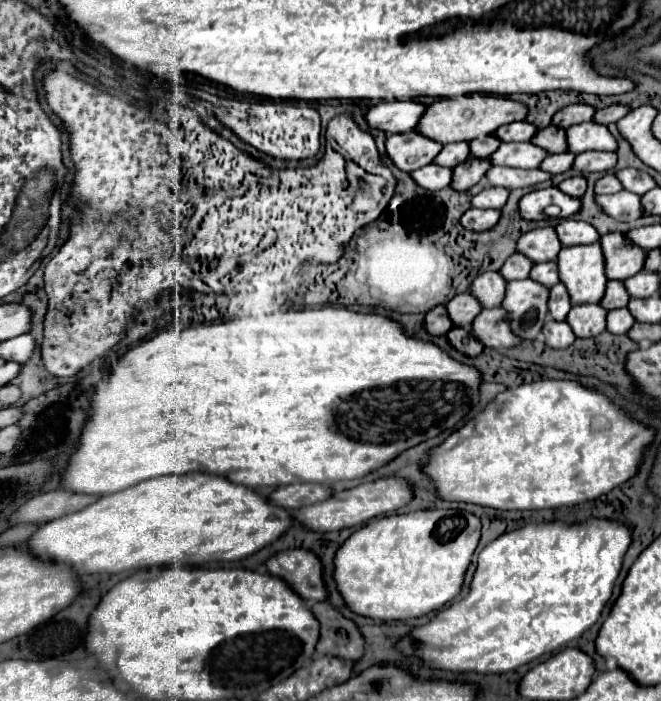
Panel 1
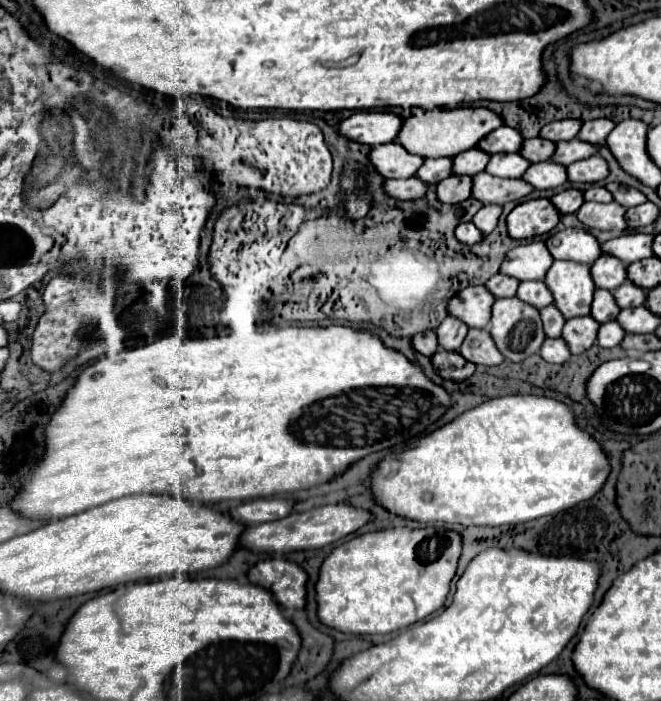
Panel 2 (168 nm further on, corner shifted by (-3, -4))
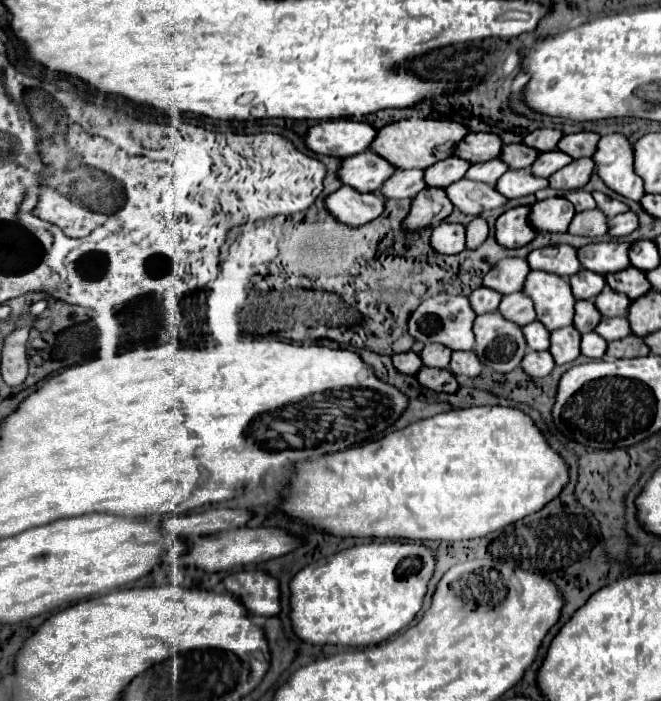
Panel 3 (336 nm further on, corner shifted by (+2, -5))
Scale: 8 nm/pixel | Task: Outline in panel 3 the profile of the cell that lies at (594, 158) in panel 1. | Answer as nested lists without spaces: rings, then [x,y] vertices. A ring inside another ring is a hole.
[[[580,158],[572,164],[560,168],[560,172],[554,172],[550,176],[550,188],[562,188],[562,190],[578,190],[584,188],[594,174],[596,164],[592,158]]]

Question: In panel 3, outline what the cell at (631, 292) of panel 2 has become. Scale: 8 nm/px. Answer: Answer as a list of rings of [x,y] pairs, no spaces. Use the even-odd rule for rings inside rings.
[[[608,286],[596,296],[594,300],[596,308],[602,312],[602,316],[626,316],[628,314],[628,296],[620,296],[618,292],[612,292]]]

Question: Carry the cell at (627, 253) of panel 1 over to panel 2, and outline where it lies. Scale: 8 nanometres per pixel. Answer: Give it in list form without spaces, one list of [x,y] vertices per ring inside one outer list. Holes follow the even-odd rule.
[[[601,255],[591,265],[591,279],[597,289],[615,291],[625,281],[625,265],[611,255]]]

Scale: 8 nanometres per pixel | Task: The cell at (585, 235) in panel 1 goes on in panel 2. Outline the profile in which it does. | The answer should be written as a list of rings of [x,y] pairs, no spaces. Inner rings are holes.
[[[563,229],[555,235],[551,235],[547,241],[547,251],[553,259],[561,261],[575,261],[591,265],[599,255],[599,243],[593,235],[589,235],[585,229]]]

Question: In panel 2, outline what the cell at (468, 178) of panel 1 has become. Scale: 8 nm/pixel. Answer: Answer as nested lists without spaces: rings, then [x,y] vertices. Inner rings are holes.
[[[451,175],[437,185],[437,199],[441,203],[461,203],[471,197],[471,177],[467,175]]]

